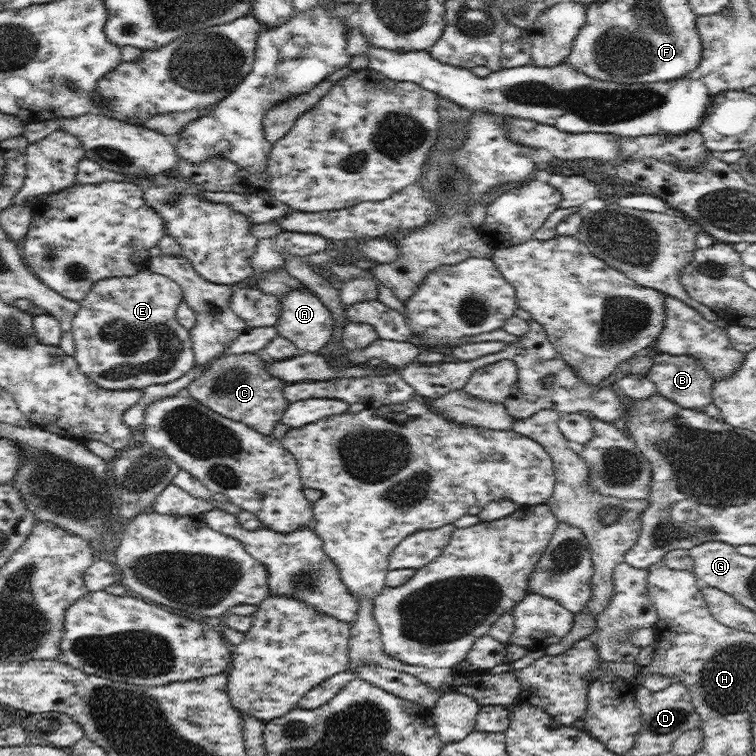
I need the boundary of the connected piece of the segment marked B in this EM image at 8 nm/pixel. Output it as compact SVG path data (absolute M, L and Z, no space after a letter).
M660 353L654 356L653 364L646 376L656 385L658 393L684 408L704 408L704 406L713 403L714 380L693 356Z

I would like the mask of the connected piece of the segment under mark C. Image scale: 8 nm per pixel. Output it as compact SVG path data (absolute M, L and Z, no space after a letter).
M261 352L220 356L212 360L210 368L204 370L187 388L192 397L210 410L226 418L242 421L250 428L270 436L274 426L281 422L290 402L283 393L286 382L267 371L266 360Z

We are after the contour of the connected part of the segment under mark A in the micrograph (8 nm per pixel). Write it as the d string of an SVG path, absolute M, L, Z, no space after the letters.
M294 289L281 298L281 315L275 324L277 334L293 342L298 353L316 353L320 348L324 348L335 326L333 314L310 289Z

